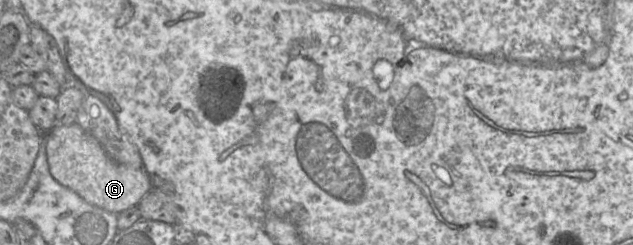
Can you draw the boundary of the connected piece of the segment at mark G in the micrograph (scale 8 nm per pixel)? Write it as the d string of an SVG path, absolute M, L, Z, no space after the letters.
M79 124L54 127L50 132L42 134L47 134L47 159L52 177L87 203L119 214L137 206L152 190L150 177L143 168L115 162L103 146Z

